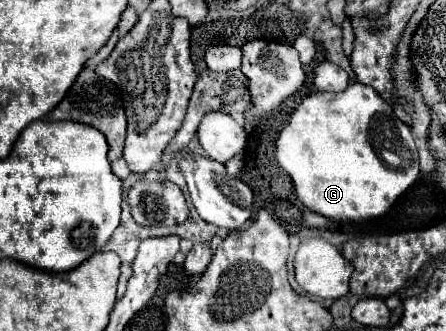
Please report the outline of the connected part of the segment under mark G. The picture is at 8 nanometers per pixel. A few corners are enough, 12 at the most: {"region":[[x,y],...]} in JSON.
{"region":[[361,82],[307,94],[277,164],[341,222],[419,174],[411,128]]}

